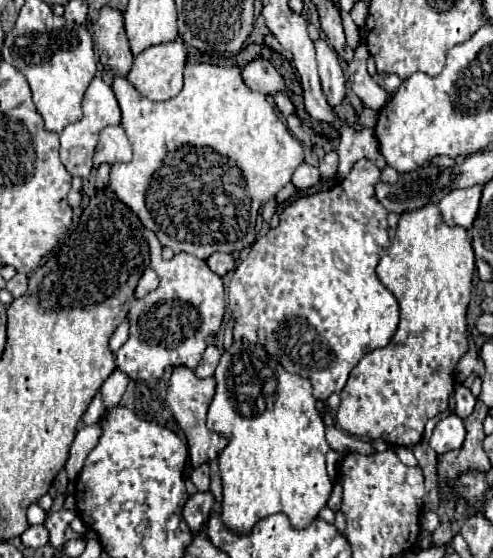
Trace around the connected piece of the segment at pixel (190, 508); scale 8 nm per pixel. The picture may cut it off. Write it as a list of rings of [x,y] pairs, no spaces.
[[[196,492],[184,504],[184,520],[192,532],[200,532],[214,508],[214,496],[210,492]]]

